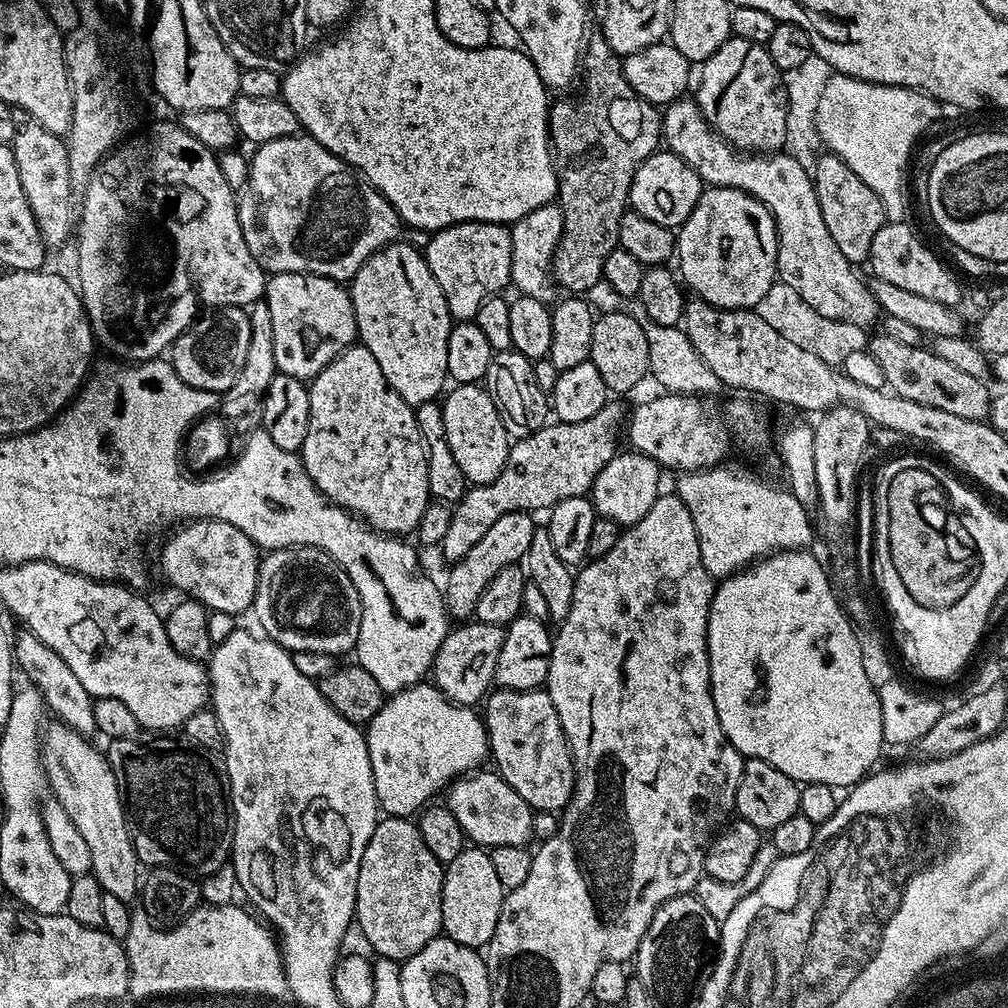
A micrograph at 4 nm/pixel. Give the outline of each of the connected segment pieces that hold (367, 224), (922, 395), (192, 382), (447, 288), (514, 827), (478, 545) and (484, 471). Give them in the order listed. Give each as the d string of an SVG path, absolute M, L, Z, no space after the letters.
M297 134L287 136L286 138L278 138L271 140L265 144L259 145L255 149L254 154L251 153L251 168L248 174L248 182L242 192L242 199L239 201L240 225L242 226L242 234L246 238L246 246L250 250L250 254L264 269L265 273L275 274L277 272L312 272L316 276L325 276L331 280L341 282L351 281L356 271L370 259L378 250L382 250L387 244L395 244L401 239L400 228L402 229L402 221L400 215L394 210L394 206L390 206L390 202L382 193L363 179L355 168L351 168L349 164L342 158L338 158L330 150L326 150L326 146L319 144L313 136L307 134Z
M883 334L874 335L867 341L868 353L882 366L884 383L895 395L922 406L946 410L946 414L958 414L958 418L987 421L992 406L993 393L983 379L958 370L953 362L934 354L928 346L906 346L898 338Z
M244 306L217 308L201 315L188 331L178 337L170 349L170 362L190 386L198 390L222 394L238 382L242 366L246 363L246 350L250 347L249 309Z
M462 222L449 228L442 228L431 233L428 248L423 249L428 259L434 278L438 278L438 286L442 286L442 294L446 294L446 306L450 310L453 321L475 321L478 309L486 298L503 293L511 281L512 233L503 224L487 224L486 222Z
M477 770L461 776L447 789L446 807L458 818L465 837L485 850L498 846L525 846L533 839L534 810L495 770Z
M526 512L506 514L506 518L498 518L490 530L486 530L479 542L474 542L470 550L461 560L455 561L448 572L448 585L443 585L444 605L448 607L449 617L464 622L475 613L478 606L478 598L482 598L482 590L490 586L494 574L502 570L507 564L517 563L521 558L527 557L530 550L530 538L534 538L534 530L538 527L537 521Z
M456 384L453 389L442 400L450 454L454 454L454 462L458 462L458 470L462 470L469 485L494 482L494 478L502 474L502 466L506 466L510 447L510 437L498 414L498 406L494 406L487 387L480 384Z

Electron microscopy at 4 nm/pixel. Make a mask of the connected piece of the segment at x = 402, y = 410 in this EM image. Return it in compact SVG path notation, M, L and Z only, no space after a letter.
M362 346L346 349L334 362L327 364L308 384L310 426L306 442L298 453L306 466L306 474L316 483L316 489L339 508L346 508L360 517L370 528L397 538L415 533L422 510L430 502L428 481L428 449L418 430L413 405L407 404L386 382L386 374Z

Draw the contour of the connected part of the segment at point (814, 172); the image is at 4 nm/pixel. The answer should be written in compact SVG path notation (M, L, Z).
M823 154L816 160L816 169L811 169L812 183L816 185L818 202L822 210L822 222L826 222L826 230L830 230L830 238L834 238L834 246L842 250L842 254L854 266L867 261L872 254L874 236L886 222L882 198L846 166L840 156Z

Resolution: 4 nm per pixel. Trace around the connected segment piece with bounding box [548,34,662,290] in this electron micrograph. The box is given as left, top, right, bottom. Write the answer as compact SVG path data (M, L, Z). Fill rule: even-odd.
M603 35L589 39L582 56L584 93L577 100L560 100L551 105L548 113L550 147L556 165L558 203L564 215L564 229L553 255L551 279L561 288L589 290L604 279L606 258L620 242L620 223L629 211L628 195L634 174L646 158L662 144L662 112L657 105L643 100L626 82L624 65Z

